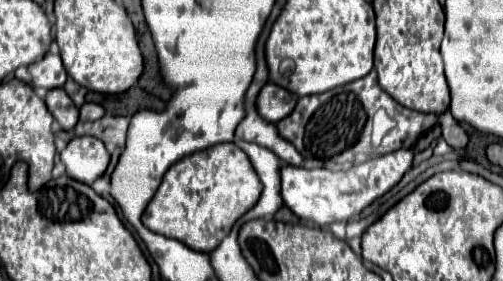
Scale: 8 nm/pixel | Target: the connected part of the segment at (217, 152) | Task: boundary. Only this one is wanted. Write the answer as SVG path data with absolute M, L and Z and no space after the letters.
M217 143L179 159L167 169L141 221L153 233L177 239L195 251L211 253L233 223L257 203L261 189L249 157L235 143Z

